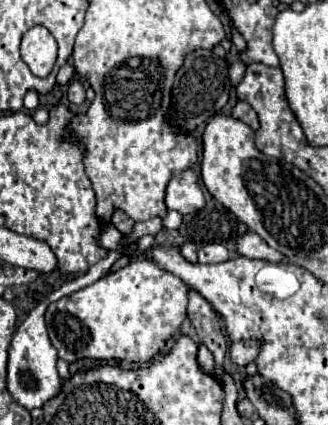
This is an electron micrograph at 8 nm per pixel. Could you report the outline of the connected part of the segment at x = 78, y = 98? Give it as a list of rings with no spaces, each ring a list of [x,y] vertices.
[[[73,79],[73,81],[69,83],[69,87],[67,87],[67,97],[69,97],[71,103],[81,105],[81,103],[85,101],[85,87],[83,87],[83,83],[77,81],[77,79]]]

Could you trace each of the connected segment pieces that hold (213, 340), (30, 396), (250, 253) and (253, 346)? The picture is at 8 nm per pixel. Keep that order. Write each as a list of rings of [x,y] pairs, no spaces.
[[[189,289],[187,315],[189,315],[193,327],[197,329],[199,339],[215,355],[215,371],[213,371],[213,375],[221,379],[221,373],[223,373],[223,357],[225,357],[225,351],[227,351],[227,341],[225,341],[225,335],[221,331],[221,325],[219,325],[219,319],[215,315],[215,311],[205,301],[205,297],[199,291],[195,291],[195,289]]]
[[[49,297],[47,301],[39,303],[29,315],[27,319],[17,327],[11,347],[9,347],[9,363],[7,363],[7,389],[11,393],[11,397],[25,409],[35,409],[35,407],[43,407],[45,401],[53,399],[53,395],[57,395],[59,387],[61,387],[61,379],[57,373],[57,349],[51,345],[49,337],[47,337],[47,329],[45,329],[45,307],[51,303],[53,297]]]
[[[245,233],[243,237],[237,239],[237,251],[239,255],[245,255],[249,259],[263,259],[263,261],[269,261],[269,263],[281,263],[283,261],[283,255],[269,247],[265,243],[265,239],[261,239],[257,233]]]
[[[249,339],[249,341],[237,341],[237,343],[233,343],[233,345],[231,345],[231,359],[233,359],[233,363],[245,367],[247,363],[251,363],[251,361],[259,355],[261,345],[263,345],[263,343],[257,341],[257,339]]]

